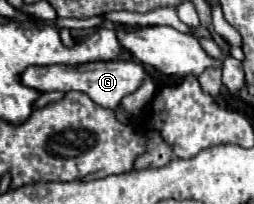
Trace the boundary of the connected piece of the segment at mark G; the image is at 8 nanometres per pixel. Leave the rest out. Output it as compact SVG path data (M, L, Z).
M114 60L114 62L88 62L80 66L46 66L46 68L28 68L22 74L22 82L26 86L38 88L40 92L54 92L54 90L78 90L88 94L96 104L104 108L116 108L120 100L128 94L134 94L144 78L148 76L146 68L136 60Z

